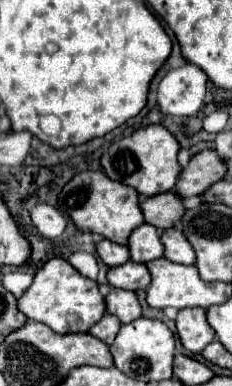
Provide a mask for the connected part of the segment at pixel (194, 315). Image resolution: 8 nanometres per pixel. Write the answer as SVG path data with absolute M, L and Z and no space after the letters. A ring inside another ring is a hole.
M185 308L177 314L177 334L185 350L189 352L201 352L209 342L215 340L215 334L211 332L205 310L203 308Z

